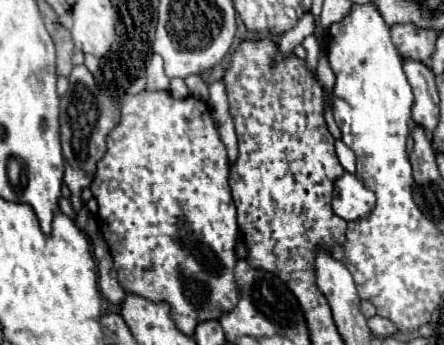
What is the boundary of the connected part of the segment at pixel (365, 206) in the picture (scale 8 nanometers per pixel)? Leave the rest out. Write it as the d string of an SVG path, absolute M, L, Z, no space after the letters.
M344 173L342 177L336 179L332 209L344 221L354 221L370 215L374 203L376 195L368 187L364 187L364 183L358 181L356 175Z

